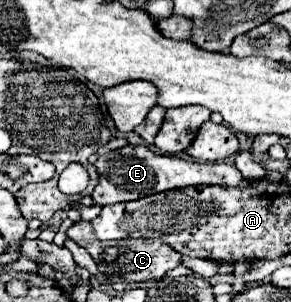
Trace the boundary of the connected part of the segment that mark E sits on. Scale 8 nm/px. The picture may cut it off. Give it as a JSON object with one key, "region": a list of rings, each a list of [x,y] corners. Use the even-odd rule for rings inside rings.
{"region":[[[126,145],[112,153],[100,155],[96,161],[100,181],[92,193],[96,205],[114,205],[122,201],[134,201],[152,193],[182,189],[190,185],[222,185],[222,187],[238,187],[244,177],[230,163],[200,163],[186,161],[174,155],[158,155],[144,145]]]}

